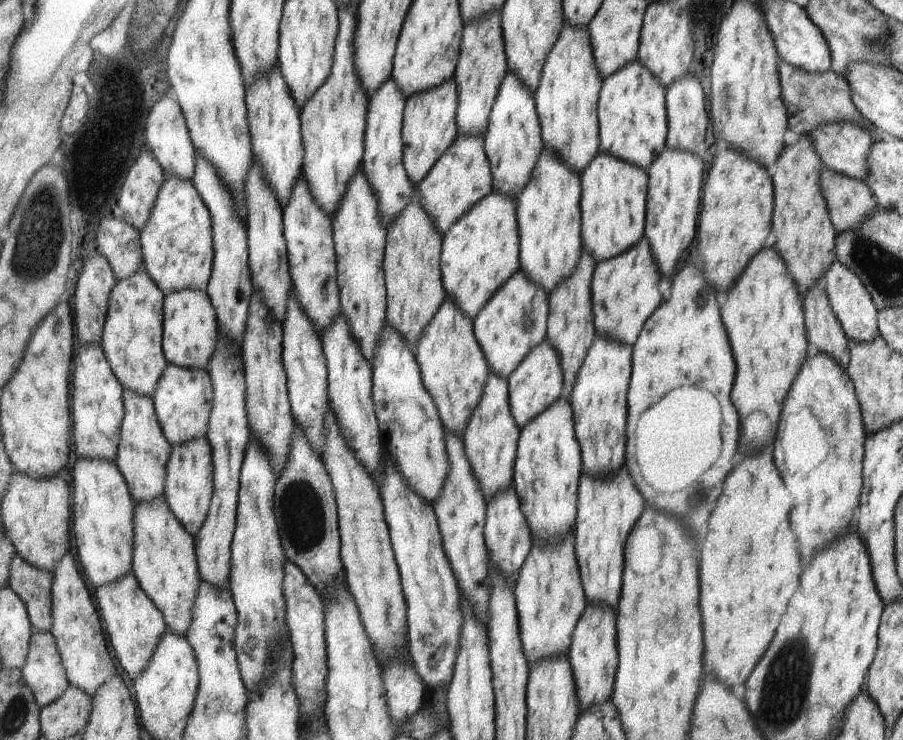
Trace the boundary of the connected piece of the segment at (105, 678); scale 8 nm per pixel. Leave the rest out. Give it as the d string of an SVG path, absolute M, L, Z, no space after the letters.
M67 553L61 563L53 570L53 616L52 635L58 641L58 649L65 665L68 679L73 686L95 696L99 688L117 675L113 658L109 654L107 638L101 626L99 612L93 604L93 596L83 580L83 575L73 556Z

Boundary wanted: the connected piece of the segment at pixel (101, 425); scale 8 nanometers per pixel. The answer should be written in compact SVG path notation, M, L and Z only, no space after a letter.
M102 343L94 345L81 344L75 357L74 378L74 419L75 419L75 452L79 459L103 459L116 462L118 459L118 446L122 442L122 424L126 416L126 390L113 372L110 360L103 350Z

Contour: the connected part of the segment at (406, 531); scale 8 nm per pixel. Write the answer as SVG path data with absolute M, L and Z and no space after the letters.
M386 454L384 457L386 458L386 478L384 483L379 485L380 495L386 508L386 521L390 526L394 553L402 574L402 583L408 604L409 652L414 667L426 682L427 687L438 691L444 687L450 687L451 681L454 679L455 663L462 646L463 627L466 622L462 611L462 592L444 548L444 540L434 506L419 496L406 483L406 479L401 476L396 466L390 461L390 457L387 457Z

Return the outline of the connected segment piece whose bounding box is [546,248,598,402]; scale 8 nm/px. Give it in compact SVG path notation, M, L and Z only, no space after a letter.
M584 248L584 254L582 260L571 279L568 279L565 283L560 285L550 296L550 318L548 320L548 333L546 340L548 343L558 352L562 369L564 372L564 387L562 396L565 399L569 399L574 394L575 383L578 382L579 371L582 370L583 363L586 362L586 358L590 354L591 347L596 342L596 326L594 321L594 301L592 294L592 278L595 274L598 262L591 253L586 252Z

